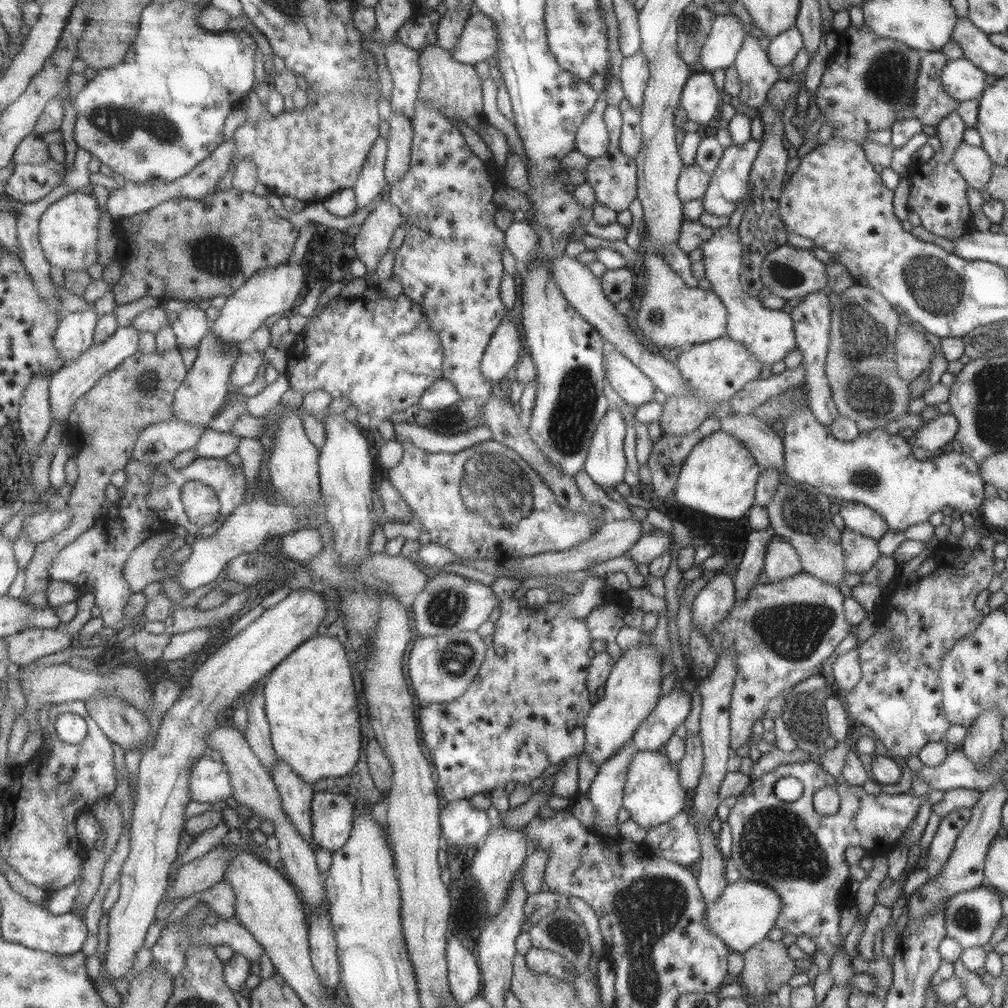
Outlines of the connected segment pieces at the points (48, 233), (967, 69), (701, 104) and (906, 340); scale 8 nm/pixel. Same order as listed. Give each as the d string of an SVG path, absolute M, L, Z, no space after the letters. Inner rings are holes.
M85 190L71 192L54 202L40 220L40 242L50 264L64 272L89 271L99 262L99 224L99 204Z
M965 57L948 60L941 69L940 79L945 92L958 103L979 99L984 91L985 73Z
M691 71L681 91L680 105L688 120L707 124L719 112L720 98L710 72Z
M900 323L896 326L894 347L897 376L905 384L910 384L929 368L929 356L933 352L933 346L927 341L923 333L915 331L905 323Z

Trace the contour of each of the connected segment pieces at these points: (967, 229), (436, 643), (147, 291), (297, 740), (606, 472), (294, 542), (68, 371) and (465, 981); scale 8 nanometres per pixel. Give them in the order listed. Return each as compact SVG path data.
M955 111L944 116L934 127L941 144L939 152L934 152L928 161L916 163L906 172L910 182L907 197L909 212L917 214L921 226L927 232L952 242L966 233L969 234L974 228L967 203L968 184L952 163L953 153L963 141L961 134L965 128L964 122Z
M463 630L452 635L420 636L414 641L407 658L407 674L409 674L410 687L413 688L413 692L416 692L421 707L433 703L447 704L459 698L469 688L486 653L487 646L481 639L476 631Z
M231 187L227 191L214 192L209 196L204 196L203 198L198 198L193 200L192 198L173 198L167 202L161 203L159 206L152 208L151 210L139 213L139 230L133 232L133 242L129 242L128 234L126 241L123 240L125 248L131 251L132 257L130 260L126 260L123 265L123 274L122 277L118 280L113 288L113 292L116 298L116 303L118 306L125 305L128 303L133 303L139 301L139 299L145 299L147 296L156 297L163 299L165 296L168 299L176 299L178 301L192 301L199 302L201 300L210 300L216 296L224 296L226 298L233 297L235 292L240 290L258 271L268 267L277 267L278 265L283 265L288 263L295 251L297 240L300 236L300 229L295 228L291 224L291 220L283 218L279 215L279 212L271 206L267 194L264 196L258 196L251 192L241 192L240 190Z
M331 636L304 642L269 675L266 714L275 751L305 782L314 786L325 778L345 777L361 761L361 722L351 718L359 708L358 687L345 646Z
M610 404L605 414L601 417L595 432L592 434L588 453L582 468L591 480L602 489L614 489L614 486L623 482L623 472L625 466L625 456L623 455L623 435L625 434L625 418L619 409Z
M303 528L281 538L281 552L291 560L309 562L326 549L321 532L317 528Z
M133 325L119 327L115 334L112 334L107 340L102 340L99 344L95 342L80 358L71 364L61 365L57 369L50 380L50 405L52 406L52 414L59 422L70 420L70 414L74 411L77 401L89 393L103 376L117 370L126 358L140 352L141 335L142 332Z
M453 935L448 938L445 956L448 963L449 990L453 1000L462 1005L479 996L481 973L476 955L467 950Z

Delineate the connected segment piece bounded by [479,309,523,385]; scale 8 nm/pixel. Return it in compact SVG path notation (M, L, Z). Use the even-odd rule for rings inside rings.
M507 309L481 357L479 366L481 377L491 385L503 378L509 379L521 357L522 350L519 335L517 335L515 314Z

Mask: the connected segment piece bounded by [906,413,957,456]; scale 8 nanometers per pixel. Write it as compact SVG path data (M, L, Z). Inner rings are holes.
M952 414L937 415L931 420L924 420L912 437L906 439L910 448L924 448L932 456L939 453L946 442L954 438L957 419Z

